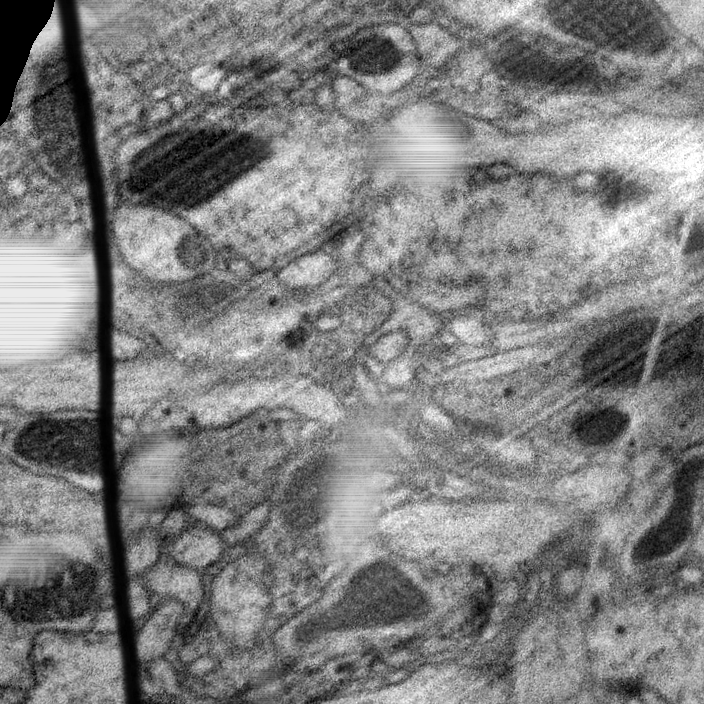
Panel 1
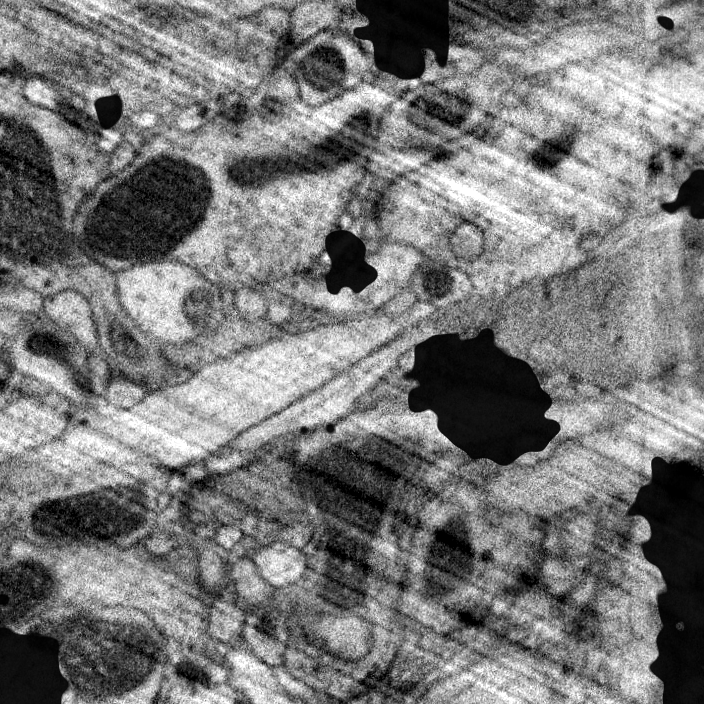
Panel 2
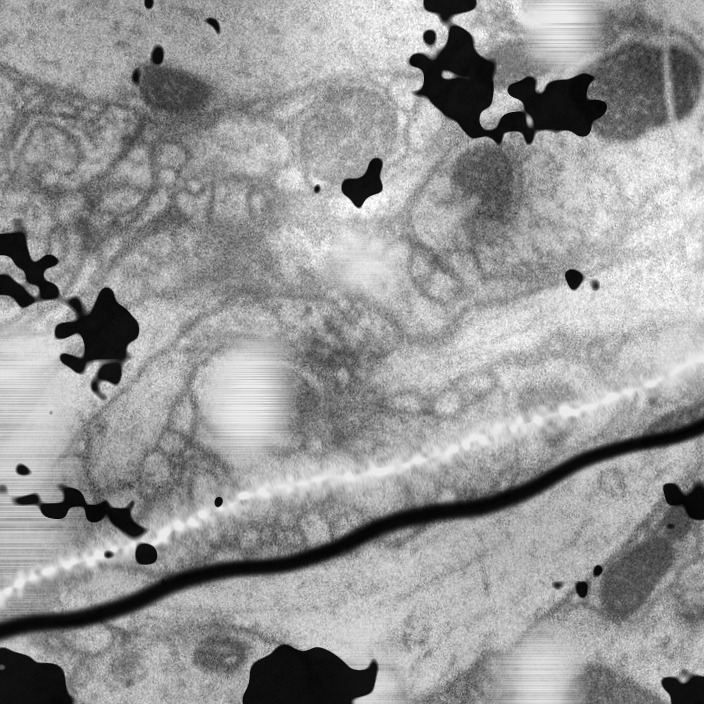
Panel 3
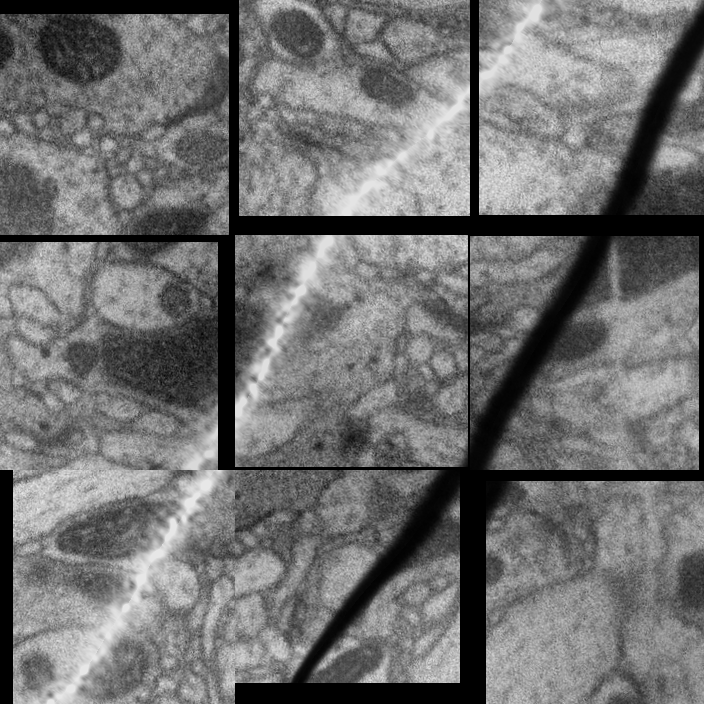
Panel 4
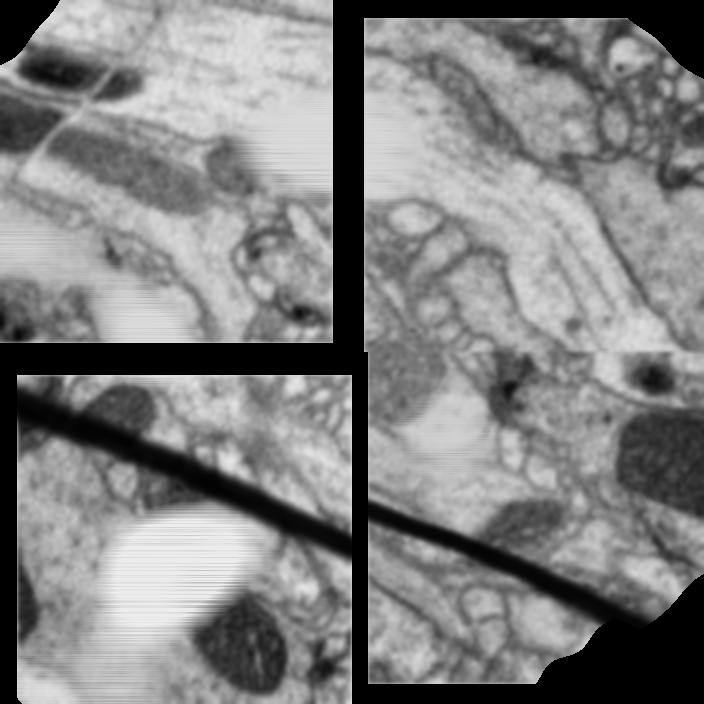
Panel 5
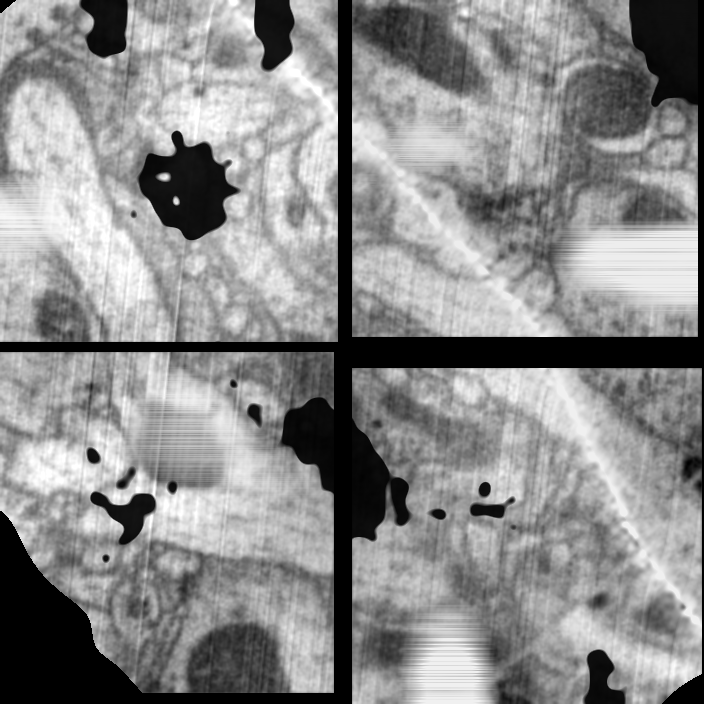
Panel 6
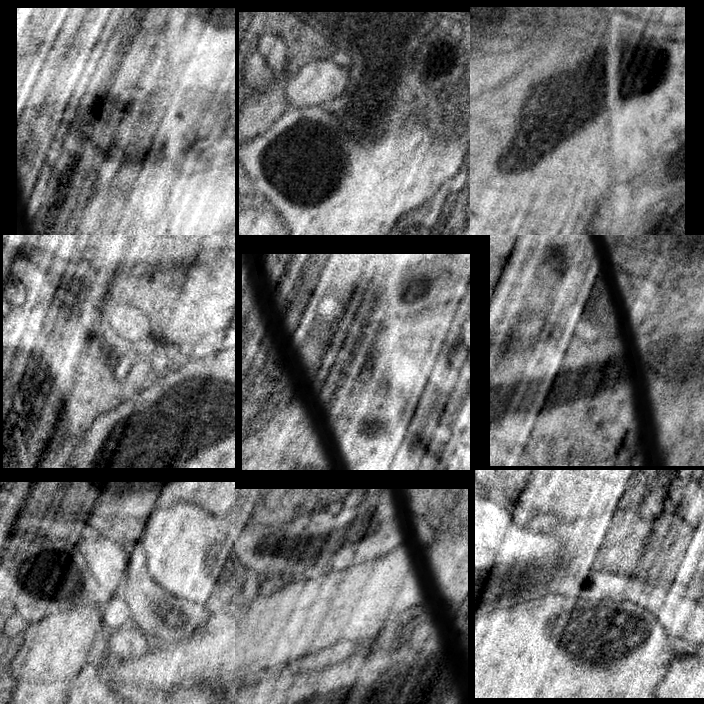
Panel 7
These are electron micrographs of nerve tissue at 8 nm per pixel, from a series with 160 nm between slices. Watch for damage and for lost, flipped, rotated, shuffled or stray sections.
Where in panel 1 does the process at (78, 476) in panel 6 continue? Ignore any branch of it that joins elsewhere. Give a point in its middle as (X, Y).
(87, 683)

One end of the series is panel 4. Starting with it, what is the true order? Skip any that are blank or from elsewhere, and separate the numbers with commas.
4, 1, 2, 7, 6, 3, 5

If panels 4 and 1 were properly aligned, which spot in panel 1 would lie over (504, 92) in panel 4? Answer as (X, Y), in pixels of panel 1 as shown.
(527, 151)

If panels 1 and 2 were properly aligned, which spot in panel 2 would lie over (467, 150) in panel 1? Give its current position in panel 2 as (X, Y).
(418, 125)

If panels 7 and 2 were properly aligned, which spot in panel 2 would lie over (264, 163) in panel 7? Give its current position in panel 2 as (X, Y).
(245, 625)

